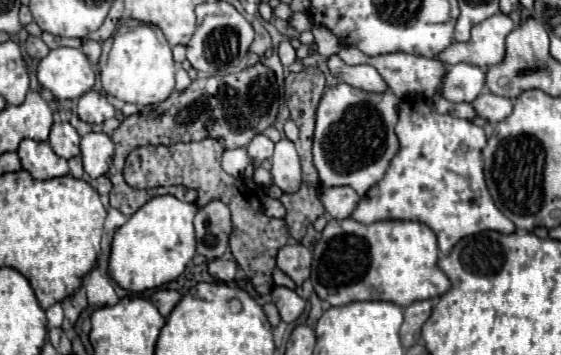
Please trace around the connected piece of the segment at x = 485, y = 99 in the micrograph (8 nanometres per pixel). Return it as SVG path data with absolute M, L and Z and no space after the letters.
M484 91L472 101L472 107L478 117L482 117L490 123L498 123L510 115L512 103L504 97L494 97L490 91Z

